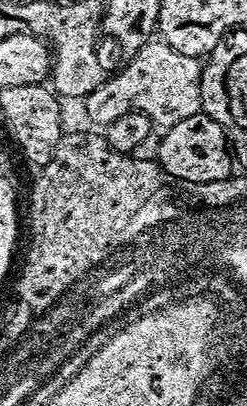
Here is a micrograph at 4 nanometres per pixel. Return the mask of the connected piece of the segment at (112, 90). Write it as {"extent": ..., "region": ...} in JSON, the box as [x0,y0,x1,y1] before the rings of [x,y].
{"extent":[82,39,203,131],"region":[[[152,39],[137,52],[130,54],[128,61],[131,62],[120,73],[112,72],[101,83],[101,87],[97,87],[97,91],[93,91],[82,102],[88,119],[95,124],[92,126],[112,125],[117,119],[132,112],[144,113],[151,120],[152,126],[166,131],[181,123],[181,119],[189,119],[189,115],[201,112],[203,65],[200,58],[181,55],[181,51],[173,51],[173,47],[169,47],[163,40]]]}

